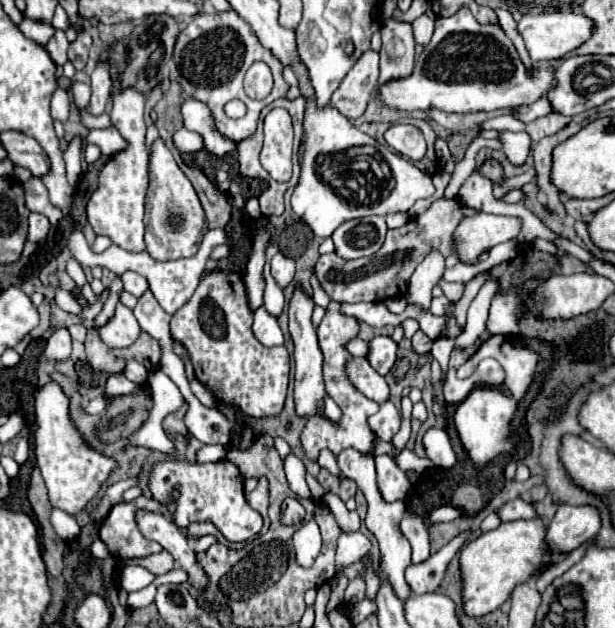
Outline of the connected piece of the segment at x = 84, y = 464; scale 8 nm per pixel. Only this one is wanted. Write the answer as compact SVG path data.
M49 381L35 391L35 457L45 479L51 505L71 515L85 511L89 501L97 497L99 487L117 469L117 459L87 445L71 419L69 397L55 381Z

